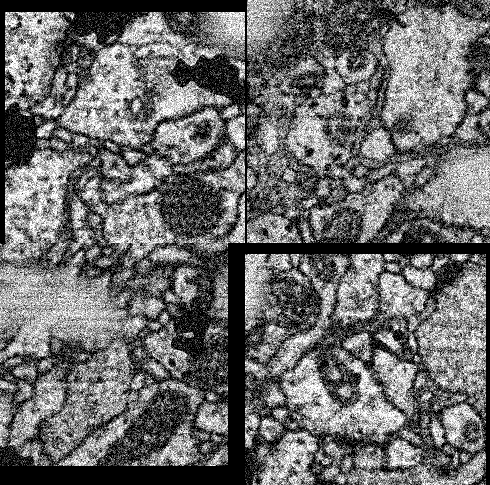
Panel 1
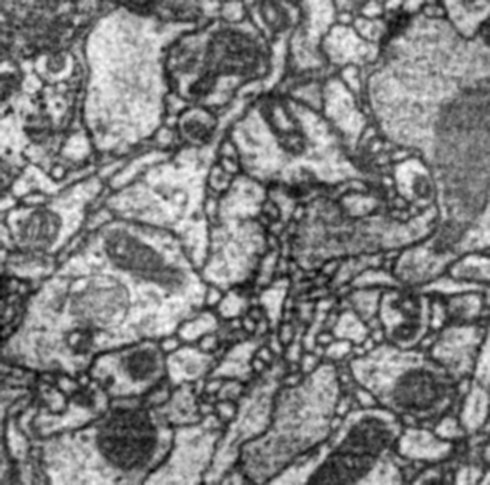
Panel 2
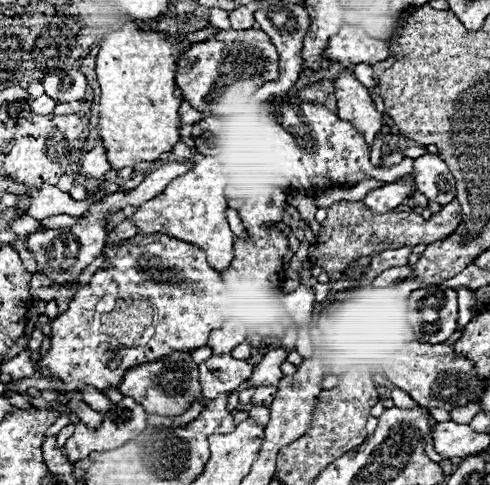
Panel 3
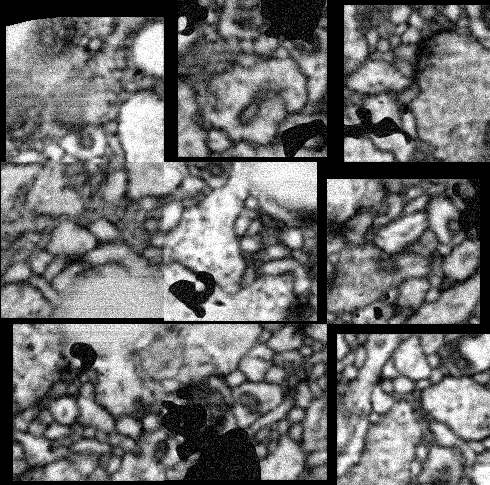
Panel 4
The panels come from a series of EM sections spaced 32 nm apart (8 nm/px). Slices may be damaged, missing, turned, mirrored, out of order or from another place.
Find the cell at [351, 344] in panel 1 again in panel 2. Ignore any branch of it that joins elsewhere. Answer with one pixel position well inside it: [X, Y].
[310, 93]

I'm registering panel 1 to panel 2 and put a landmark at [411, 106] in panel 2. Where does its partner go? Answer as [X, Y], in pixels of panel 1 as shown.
[460, 353]

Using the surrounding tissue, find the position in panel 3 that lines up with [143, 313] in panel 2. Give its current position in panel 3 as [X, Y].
[172, 327]

